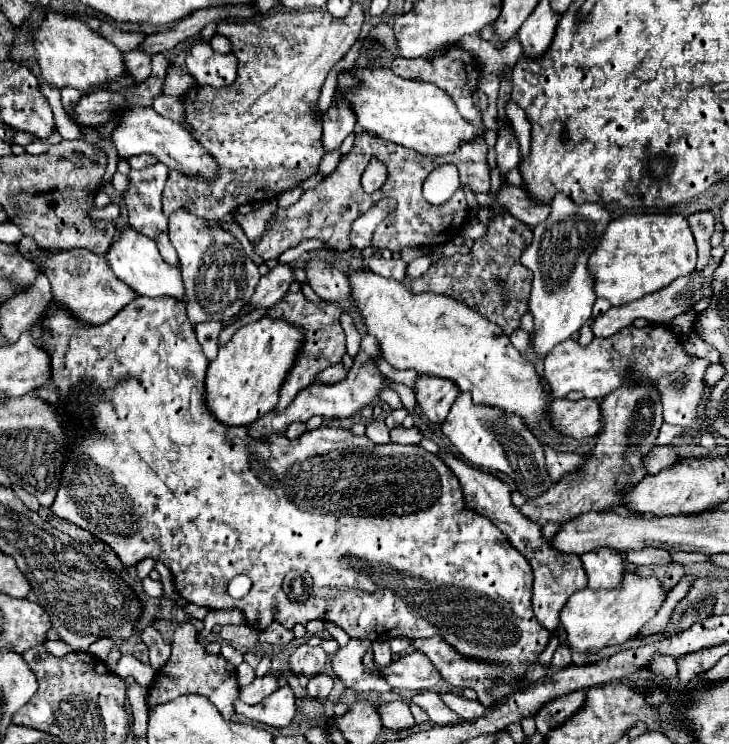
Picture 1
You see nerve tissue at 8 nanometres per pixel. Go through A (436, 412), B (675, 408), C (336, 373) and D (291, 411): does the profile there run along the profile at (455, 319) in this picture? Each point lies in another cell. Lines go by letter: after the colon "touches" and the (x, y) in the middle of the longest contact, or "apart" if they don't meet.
A: touches (442, 377)
B: touches (546, 390)
C: apart
D: touches (377, 343)

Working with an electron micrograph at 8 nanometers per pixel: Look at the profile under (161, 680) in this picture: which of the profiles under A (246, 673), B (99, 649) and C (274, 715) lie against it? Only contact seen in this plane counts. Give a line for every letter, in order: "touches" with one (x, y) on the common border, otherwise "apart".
A: touches (237, 679)
B: apart
C: touches (234, 703)

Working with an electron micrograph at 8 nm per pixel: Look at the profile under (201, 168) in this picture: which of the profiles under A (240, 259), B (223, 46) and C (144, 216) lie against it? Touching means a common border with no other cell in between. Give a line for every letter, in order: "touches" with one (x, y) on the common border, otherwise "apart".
A: apart
B: apart
C: touches (164, 164)

